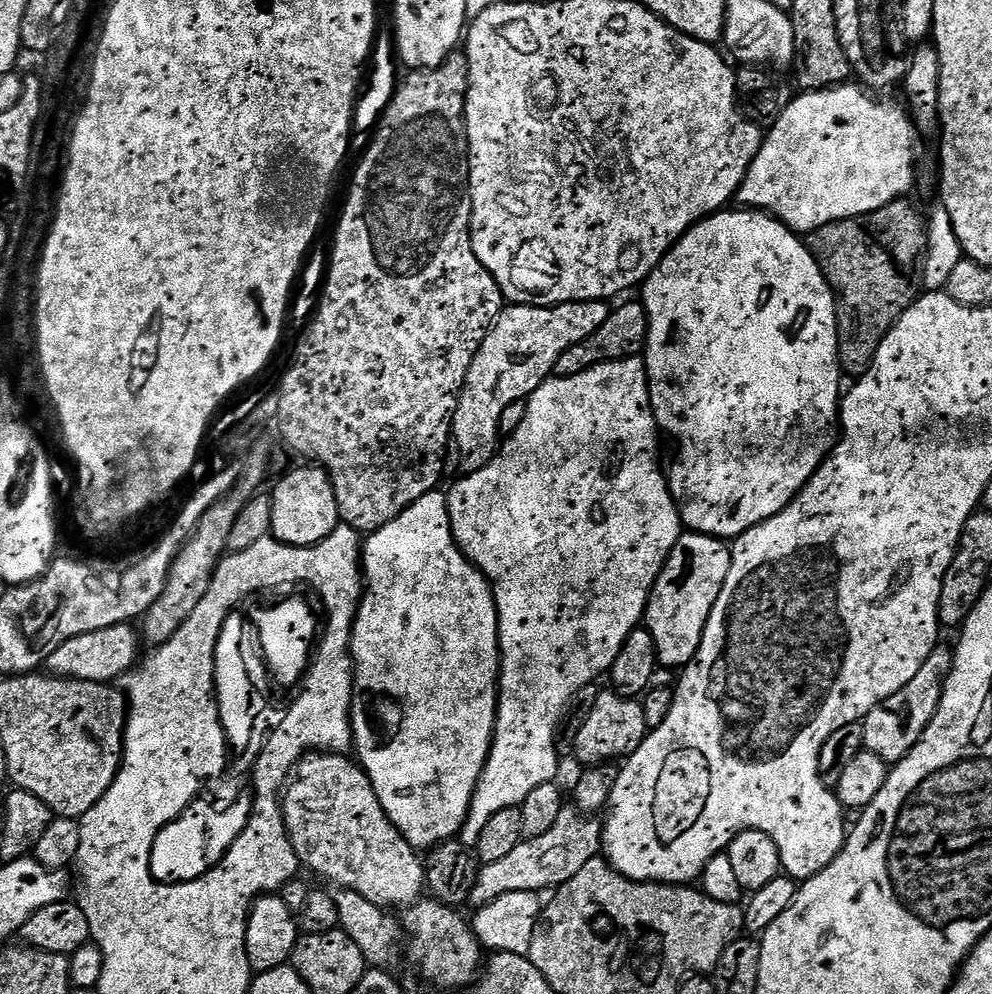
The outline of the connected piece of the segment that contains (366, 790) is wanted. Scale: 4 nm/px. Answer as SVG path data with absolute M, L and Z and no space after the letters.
M309 752L297 762L282 792L288 837L301 865L309 864L322 879L333 880L335 887L357 891L380 908L407 909L425 891L425 865L382 810L363 768L348 759L352 758L339 752Z

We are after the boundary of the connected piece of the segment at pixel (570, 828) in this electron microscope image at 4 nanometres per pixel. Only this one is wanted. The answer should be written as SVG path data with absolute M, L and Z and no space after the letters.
M565 806L562 814L558 814L558 822L554 822L554 827L546 830L546 834L533 840L521 840L518 846L514 846L514 850L510 850L510 854L506 854L506 858L485 864L475 873L470 893L471 903L481 906L515 891L540 894L543 888L555 890L570 882L570 878L574 878L574 874L578 874L586 862L597 859L601 848L601 821L578 811L575 806Z

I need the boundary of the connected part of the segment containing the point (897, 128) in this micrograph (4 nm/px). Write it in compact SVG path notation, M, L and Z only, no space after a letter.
M845 82L836 85L834 88L801 91L799 95L792 99L790 106L786 106L783 114L771 121L764 137L764 144L758 150L758 154L754 158L742 186L736 191L735 199L737 201L741 200L744 203L741 205L745 209L767 212L775 220L781 220L793 232L807 234L813 232L815 228L826 226L830 222L838 222L846 218L870 214L874 210L882 210L882 206L907 197L909 195L908 191L912 188L912 183L916 180L916 136L918 137L918 129L913 124L911 115L903 103L895 104L892 100L875 100L872 96L875 95L869 94L856 82Z

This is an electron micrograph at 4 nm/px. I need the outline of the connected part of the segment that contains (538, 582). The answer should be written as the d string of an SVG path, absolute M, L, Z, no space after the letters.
M628 356L625 360L608 360L605 364L594 366L590 370L586 370L582 374L574 374L573 376L558 376L553 375L551 378L544 380L538 386L538 390L534 390L531 396L528 397L524 405L524 417L518 427L512 431L507 437L508 440L499 445L498 451L488 461L488 465L482 470L478 470L469 476L459 477L453 488L447 489L448 493L448 509L450 510L450 522L452 523L452 533L456 539L456 545L464 551L469 562L482 573L488 583L492 585L492 593L496 599L496 609L498 610L498 638L500 639L500 682L498 685L498 699L496 701L496 729L492 735L492 749L488 752L488 761L484 763L484 769L480 775L480 780L476 783L476 789L472 795L472 804L468 807L468 816L464 820L464 826L458 833L459 843L465 846L474 846L478 842L478 834L482 834L482 829L485 828L486 822L490 822L490 818L494 818L494 814L498 814L498 810L506 810L507 808L519 808L521 802L530 794L530 790L536 789L543 784L553 783L557 779L556 771L560 768L561 757L556 751L554 742L554 730L558 726L558 718L564 713L565 706L570 702L570 698L574 698L574 694L578 694L578 690L582 690L582 686L599 681L600 675L607 673L611 669L614 658L618 658L618 650L622 650L622 642L626 642L626 638L633 632L634 629L644 620L644 612L648 609L648 599L652 593L652 587L656 584L658 574L664 569L664 564L668 561L668 556L674 550L674 546L680 541L682 535L682 521L680 512L676 508L676 503L672 497L672 491L668 489L668 476L666 468L660 465L660 440L662 441L661 433L656 426L656 415L652 413L652 399L648 393L648 369L644 366L644 361L640 356Z

